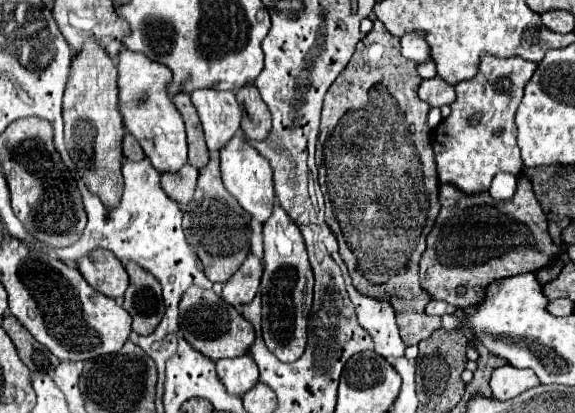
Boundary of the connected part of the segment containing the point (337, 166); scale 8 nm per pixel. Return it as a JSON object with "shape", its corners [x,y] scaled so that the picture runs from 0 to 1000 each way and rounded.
{"shape":[[[654,46],[650,70],[623,104],[602,172],[588,182],[563,235],[557,327],[550,346],[553,433],[567,482],[567,540],[588,579],[591,622],[623,705],[650,724],[671,724],[685,738],[696,811],[706,835],[727,835],[769,792],[765,768],[748,768],[737,753],[751,719],[734,700],[727,671],[727,637],[737,613],[734,603],[741,603],[741,569],[765,516],[765,443],[748,346],[748,308],[741,293],[748,254],[734,249],[727,235],[730,201],[734,191],[723,177],[723,153],[696,133],[692,94],[675,80],[664,51]]]}

